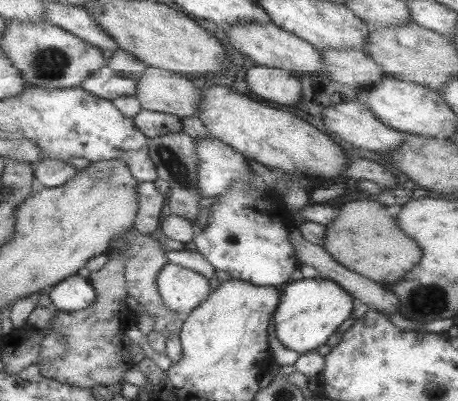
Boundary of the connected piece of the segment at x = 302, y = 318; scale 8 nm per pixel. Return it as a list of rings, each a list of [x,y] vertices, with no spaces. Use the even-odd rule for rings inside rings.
[[[307,278],[294,280],[282,294],[281,302],[273,315],[279,342],[288,348],[305,354],[327,344],[329,337],[353,314],[353,297],[346,289],[329,278]]]

